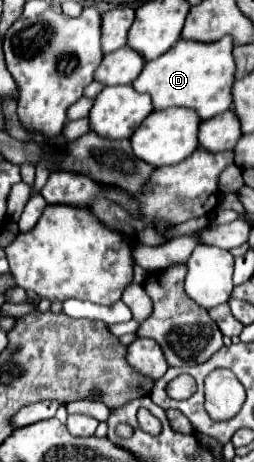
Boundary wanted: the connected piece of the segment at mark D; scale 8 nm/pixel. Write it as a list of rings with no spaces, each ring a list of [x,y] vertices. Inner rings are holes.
[[[224,36],[218,42],[204,44],[194,40],[178,40],[162,58],[144,64],[132,88],[152,96],[154,110],[164,110],[172,106],[184,106],[194,110],[202,120],[222,114],[232,104],[232,84],[234,84],[234,60],[232,60],[232,38]]]

